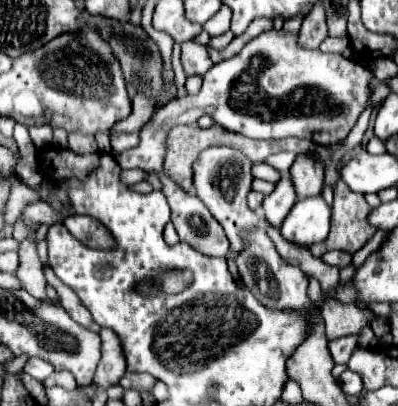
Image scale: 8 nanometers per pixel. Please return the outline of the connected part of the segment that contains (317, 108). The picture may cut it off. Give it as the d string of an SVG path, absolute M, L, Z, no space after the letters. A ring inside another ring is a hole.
M268 30L256 38L252 38L240 54L214 64L203 76L202 88L196 96L186 96L176 102L168 102L164 108L154 112L149 121L142 127L140 142L130 152L124 152L120 158L122 168L140 168L144 172L163 171L166 156L166 137L174 126L180 126L182 120L198 120L208 114L216 120L216 124L244 134L248 138L270 140L270 138L308 138L316 144L334 144L348 136L354 128L358 116L370 106L370 82L374 74L370 68L364 68L340 54L324 54L320 50L298 48L296 34L286 34L284 30Z

